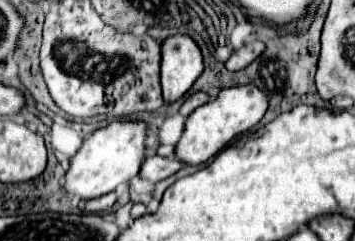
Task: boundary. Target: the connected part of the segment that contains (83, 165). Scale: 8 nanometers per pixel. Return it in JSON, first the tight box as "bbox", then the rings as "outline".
{"bbox":[64,121,148,199],"outline":[[[114,121],[94,131],[94,135],[84,141],[82,149],[70,163],[64,183],[68,195],[76,195],[80,199],[96,199],[136,177],[144,163],[146,129],[148,125],[144,121]]]}

